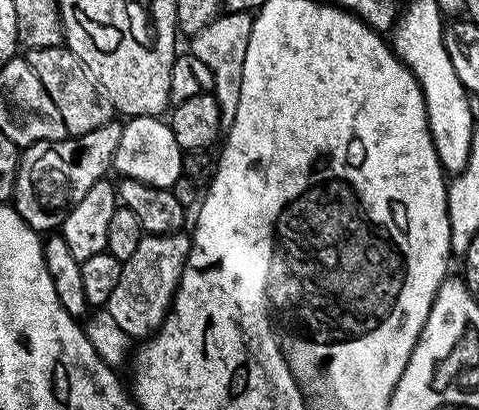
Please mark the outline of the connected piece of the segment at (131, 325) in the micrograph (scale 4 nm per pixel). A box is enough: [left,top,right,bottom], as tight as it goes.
[107,232,191,339]

